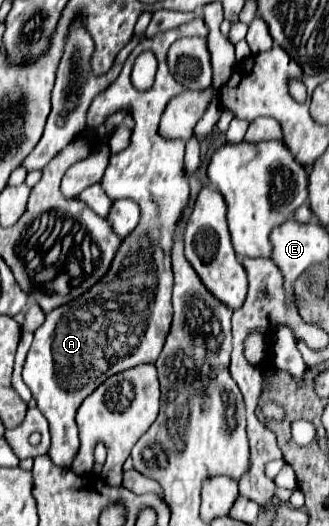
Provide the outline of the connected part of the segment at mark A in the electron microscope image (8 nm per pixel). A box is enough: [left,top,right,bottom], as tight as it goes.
[23,16,207,468]

